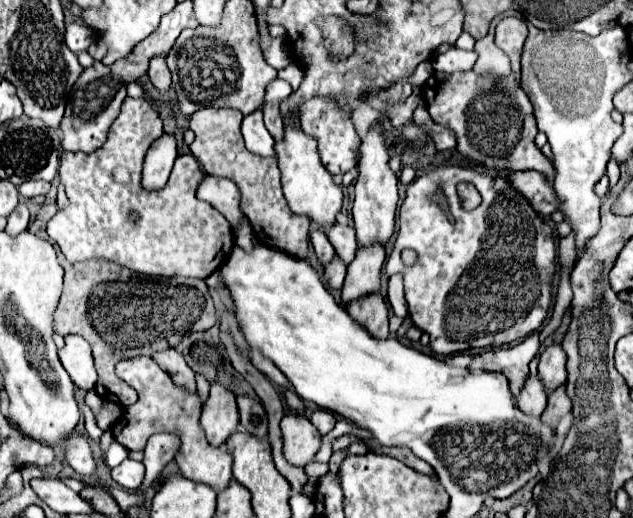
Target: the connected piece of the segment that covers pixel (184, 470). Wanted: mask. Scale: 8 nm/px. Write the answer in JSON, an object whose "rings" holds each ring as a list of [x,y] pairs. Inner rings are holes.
{"rings":[[[135,356],[129,360],[121,360],[117,364],[117,376],[125,380],[129,386],[133,386],[139,394],[139,400],[125,408],[125,414],[115,422],[113,436],[119,444],[123,444],[127,450],[143,450],[145,440],[153,436],[155,432],[169,432],[179,436],[181,446],[175,456],[175,462],[181,470],[181,474],[189,480],[209,484],[217,490],[225,488],[229,484],[231,476],[231,464],[233,456],[229,456],[229,450],[225,444],[211,446],[205,438],[205,432],[199,424],[201,414],[201,398],[197,392],[189,392],[187,388],[181,388],[179,384],[173,384],[171,376],[163,372],[149,356]]]}

